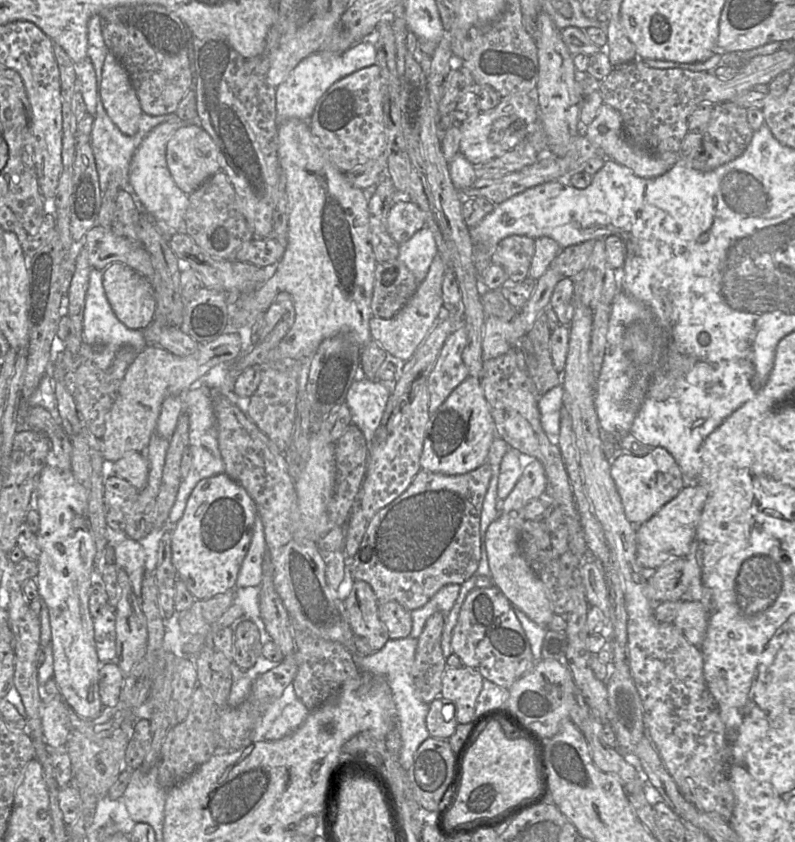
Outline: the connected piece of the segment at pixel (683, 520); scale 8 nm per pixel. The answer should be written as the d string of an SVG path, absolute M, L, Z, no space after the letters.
M688 484L656 514L636 526L637 563L645 569L657 569L667 562L685 558L694 539L708 490L699 484Z

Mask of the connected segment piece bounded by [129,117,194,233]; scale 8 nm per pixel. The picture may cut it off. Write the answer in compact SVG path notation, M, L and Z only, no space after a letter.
M194 119L166 121L154 127L135 151L129 168L129 185L143 211L157 224L162 233L185 232L185 214L189 194L183 192L173 180L166 160L167 143L181 127L194 123Z

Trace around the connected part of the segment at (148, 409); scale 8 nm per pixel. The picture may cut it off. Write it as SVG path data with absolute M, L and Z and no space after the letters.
M238 333L223 334L210 342L199 343L195 353L184 357L160 347L147 346L128 368L114 404L105 417L105 433L101 439L104 459L115 462L130 453L144 453L156 432L163 401L196 385L211 368L235 362L240 356L241 338Z

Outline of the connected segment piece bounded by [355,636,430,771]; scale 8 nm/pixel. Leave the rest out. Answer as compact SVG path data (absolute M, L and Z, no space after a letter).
M408 636L401 639L389 639L380 650L369 655L355 655L356 664L362 674L381 676L387 680L391 688L401 737L399 762L406 771L410 769L414 755L419 746L430 737L426 726L429 704L421 701L415 696L415 687L412 679L412 665L414 663L416 647L417 638Z

